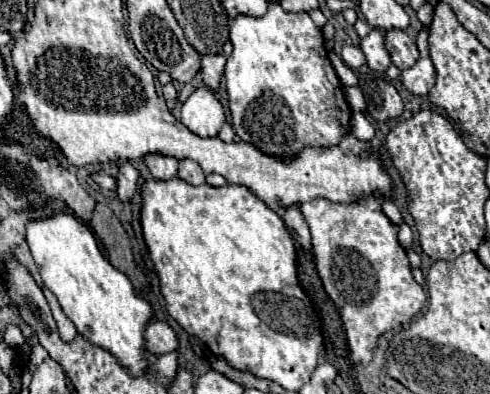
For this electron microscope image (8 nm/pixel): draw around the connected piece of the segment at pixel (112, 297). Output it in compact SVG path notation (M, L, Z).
M57 211L55 215L51 215L47 219L29 221L25 239L27 239L27 245L31 249L31 255L37 263L37 267L41 271L43 283L55 293L63 313L75 323L79 335L83 335L91 343L107 349L109 353L113 353L131 375L141 375L145 365L155 361L155 357L143 349L143 345L145 345L143 343L143 329L151 321L153 311L147 301L143 301L135 295L131 281L121 271L117 271L107 261L107 257L103 257L93 231L85 223L81 223L77 217L73 217L71 213Z

